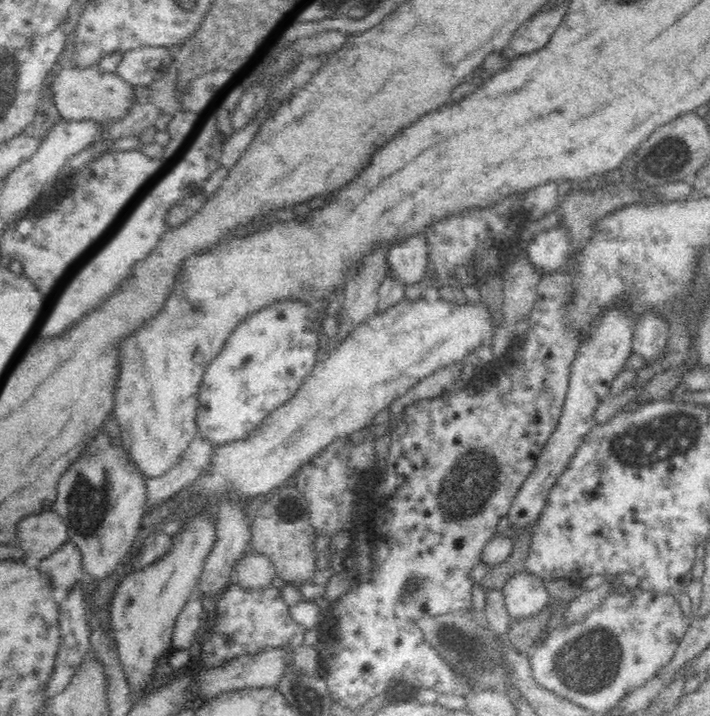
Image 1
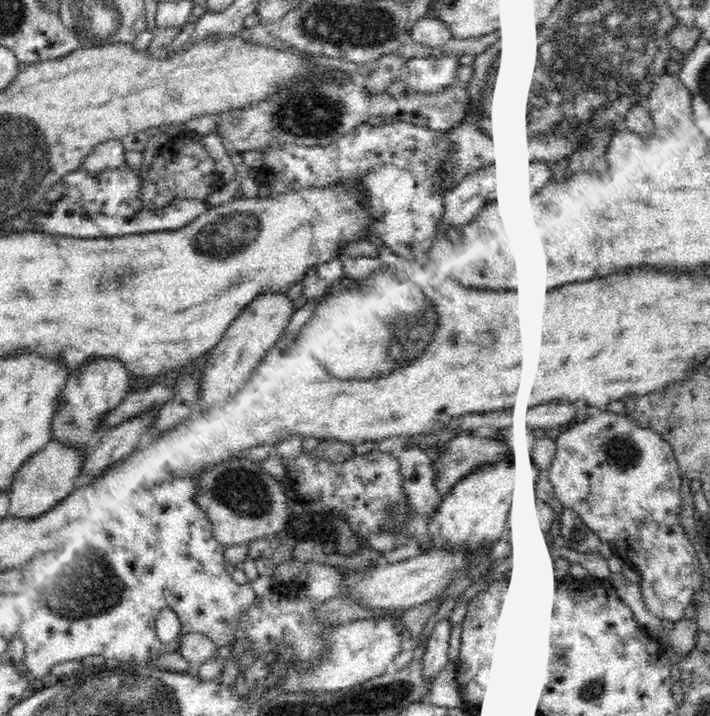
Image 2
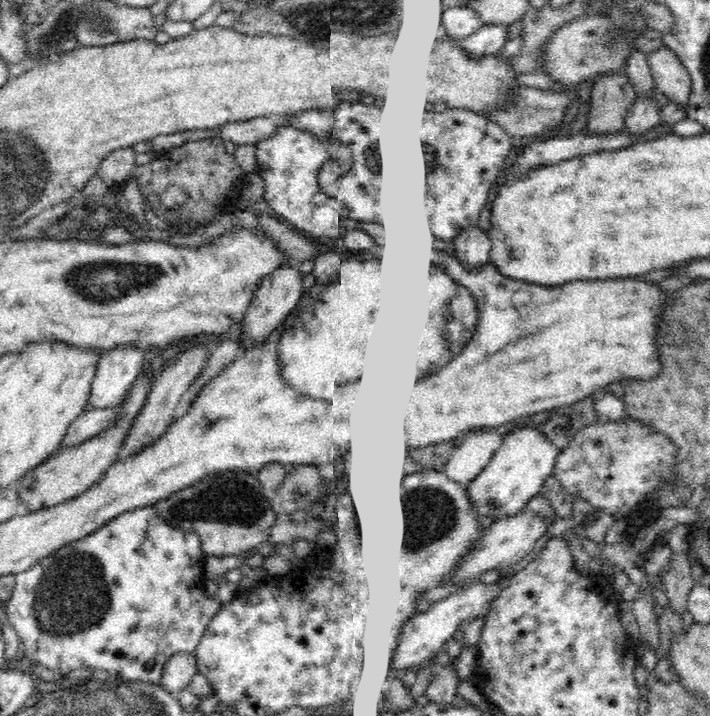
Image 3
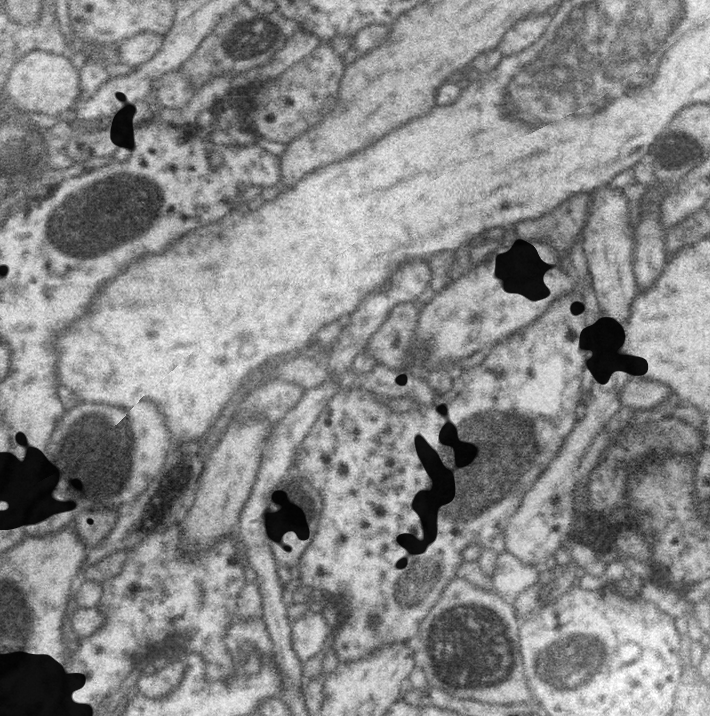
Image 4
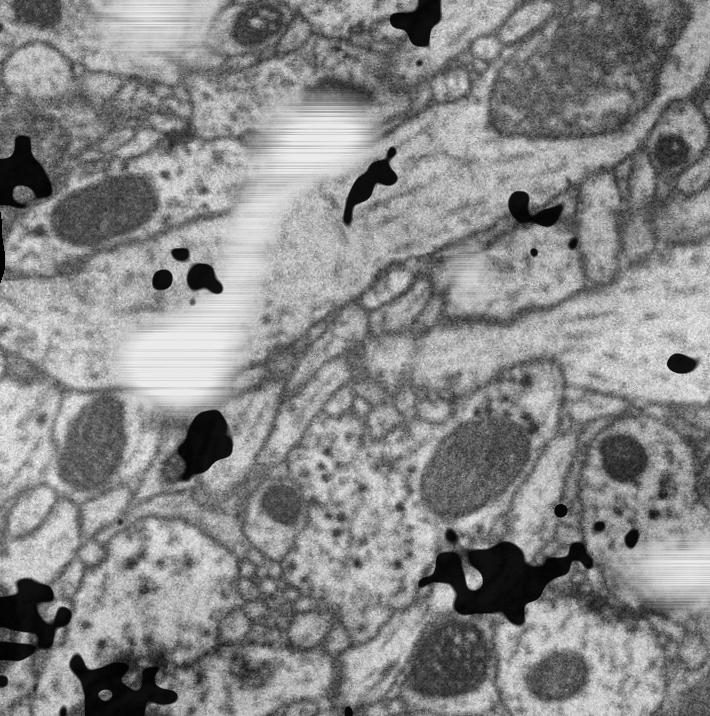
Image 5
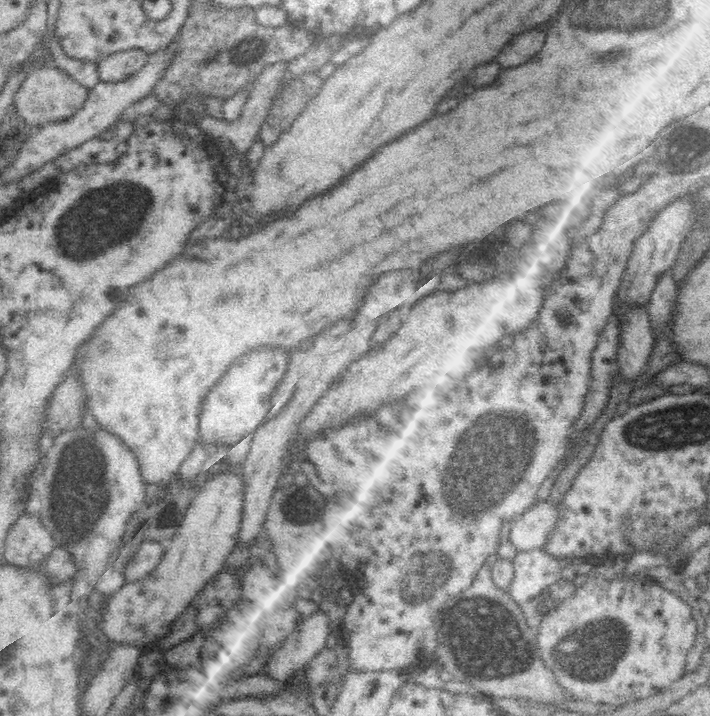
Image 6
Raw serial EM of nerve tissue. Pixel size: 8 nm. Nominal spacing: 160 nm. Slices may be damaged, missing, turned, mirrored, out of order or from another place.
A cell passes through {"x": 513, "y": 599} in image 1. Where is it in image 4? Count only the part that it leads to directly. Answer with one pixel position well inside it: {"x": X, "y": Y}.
{"x": 511, "y": 578}

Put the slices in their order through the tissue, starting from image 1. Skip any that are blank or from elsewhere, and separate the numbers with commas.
1, 6, 4, 5, 2, 3

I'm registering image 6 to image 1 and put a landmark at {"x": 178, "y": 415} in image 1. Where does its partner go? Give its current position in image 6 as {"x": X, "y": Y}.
{"x": 171, "y": 435}

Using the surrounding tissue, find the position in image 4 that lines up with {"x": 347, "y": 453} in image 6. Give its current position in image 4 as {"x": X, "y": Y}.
{"x": 346, "y": 452}

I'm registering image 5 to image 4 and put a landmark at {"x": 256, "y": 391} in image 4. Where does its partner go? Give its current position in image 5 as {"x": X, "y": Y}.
{"x": 248, "y": 396}

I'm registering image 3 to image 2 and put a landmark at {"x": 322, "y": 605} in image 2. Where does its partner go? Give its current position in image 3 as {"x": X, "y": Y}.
{"x": 322, "y": 618}

